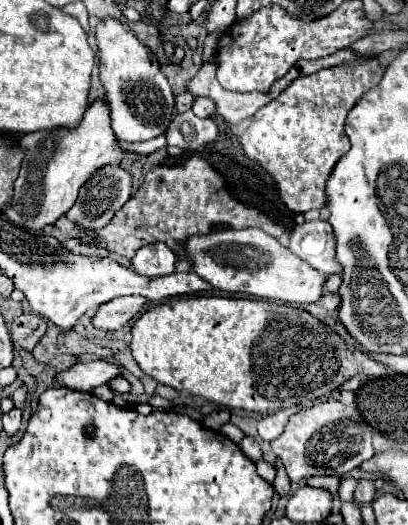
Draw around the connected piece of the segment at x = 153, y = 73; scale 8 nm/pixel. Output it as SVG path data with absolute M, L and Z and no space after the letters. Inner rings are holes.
M107 19L95 27L99 61L101 61L101 81L105 97L111 109L111 127L117 139L127 143L149 141L165 133L173 119L175 95L161 73L153 51L143 45L133 31L127 31L119 21Z

